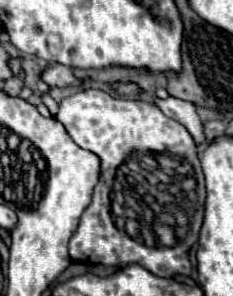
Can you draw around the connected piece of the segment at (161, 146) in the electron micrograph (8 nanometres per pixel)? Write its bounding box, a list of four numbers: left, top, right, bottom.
[57,88,205,278]

